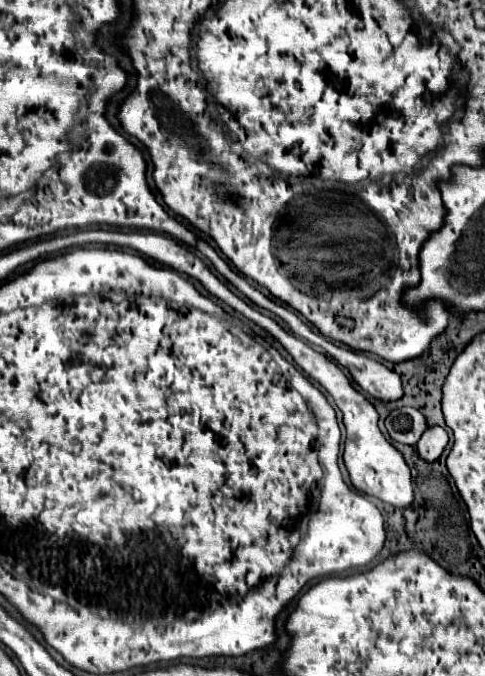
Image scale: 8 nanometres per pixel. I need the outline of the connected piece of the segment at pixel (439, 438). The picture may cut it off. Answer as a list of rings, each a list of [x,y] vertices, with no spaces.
[[[431,426],[429,430],[425,430],[425,434],[421,436],[421,440],[417,442],[417,452],[419,452],[419,456],[423,460],[433,462],[445,450],[447,440],[449,440],[449,436],[447,436],[447,432],[441,426]]]

